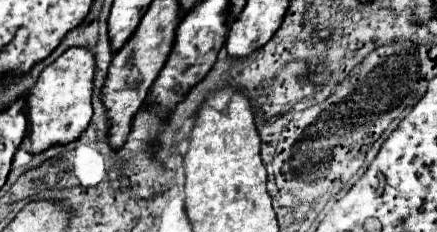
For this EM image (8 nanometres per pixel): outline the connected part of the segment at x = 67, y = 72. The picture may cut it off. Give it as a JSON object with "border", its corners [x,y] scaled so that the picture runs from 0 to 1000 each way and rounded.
{"border":[[[160,207],[151,216],[128,267],[105,284],[78,362],[78,379],[59,414],[59,509],[64,509],[64,578],[69,578],[69,664],[92,664],[128,621],[160,621],[188,586],[188,569],[201,552],[201,526],[211,509],[211,345],[215,345],[215,241],[197,207]]]}

